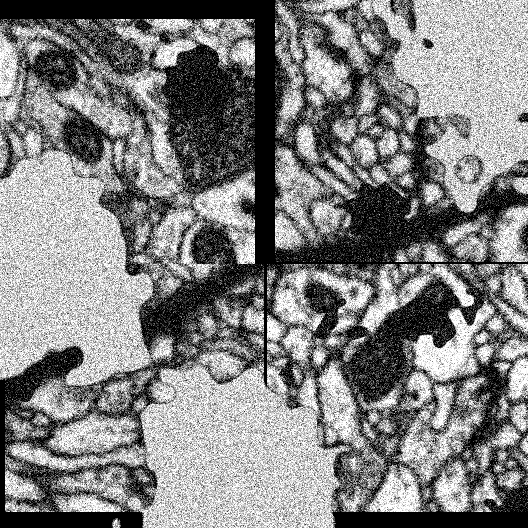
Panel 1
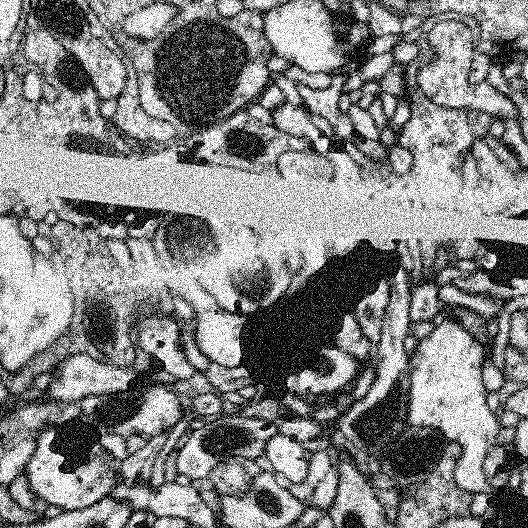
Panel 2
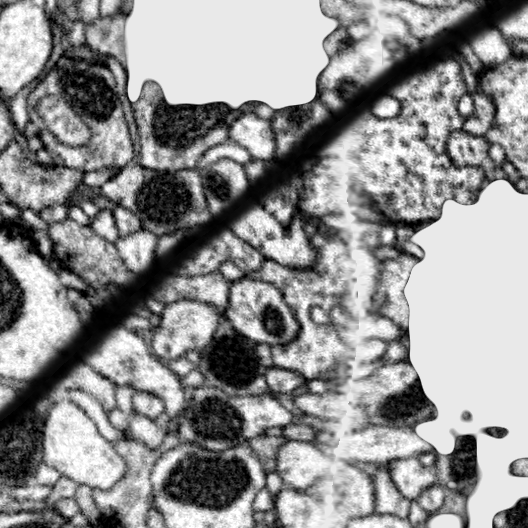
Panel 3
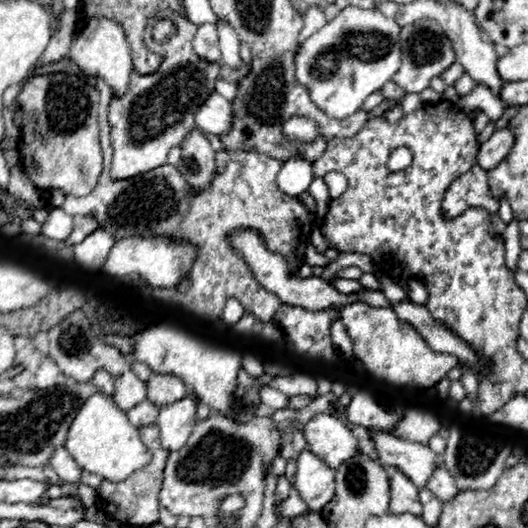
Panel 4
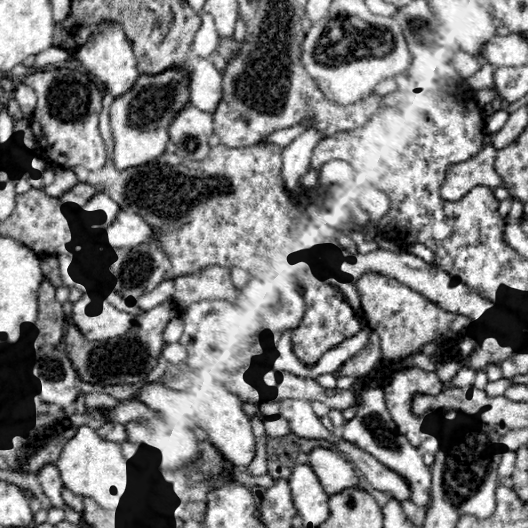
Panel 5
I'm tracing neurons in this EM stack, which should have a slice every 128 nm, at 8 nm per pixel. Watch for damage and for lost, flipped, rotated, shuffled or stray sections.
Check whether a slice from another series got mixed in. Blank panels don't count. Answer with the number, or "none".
none

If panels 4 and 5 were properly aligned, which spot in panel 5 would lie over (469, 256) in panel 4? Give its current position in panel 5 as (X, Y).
(482, 227)

